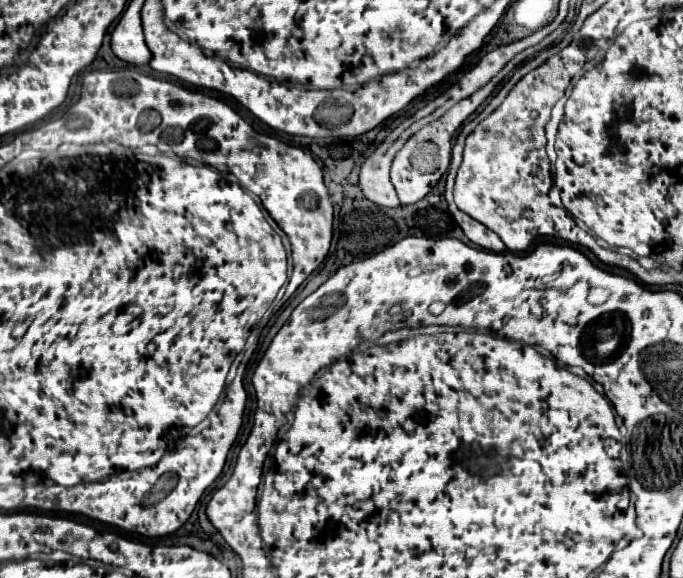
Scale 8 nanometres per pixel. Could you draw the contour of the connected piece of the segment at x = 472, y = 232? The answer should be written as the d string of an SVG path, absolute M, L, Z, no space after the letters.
M479 221L471 223L471 229L463 229L463 233L471 243L479 245L481 249L487 249L487 251L493 251L493 253L503 253L505 251L505 245L501 243L501 239L491 229L481 225Z

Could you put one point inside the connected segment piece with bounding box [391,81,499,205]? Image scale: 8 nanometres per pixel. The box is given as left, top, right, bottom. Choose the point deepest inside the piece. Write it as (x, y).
(424, 159)

